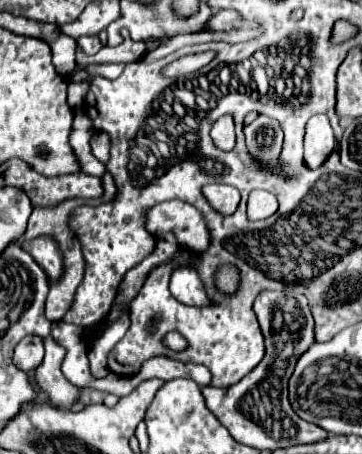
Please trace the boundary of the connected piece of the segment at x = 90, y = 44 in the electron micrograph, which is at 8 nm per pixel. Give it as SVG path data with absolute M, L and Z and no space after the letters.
M91 35L91 37L79 37L77 43L79 43L81 49L83 49L85 53L89 53L89 55L95 55L99 49L103 49L103 43L101 43L101 39L99 39L97 35Z

